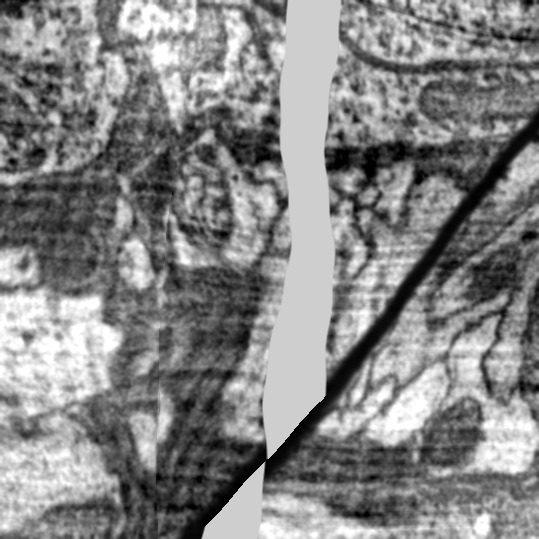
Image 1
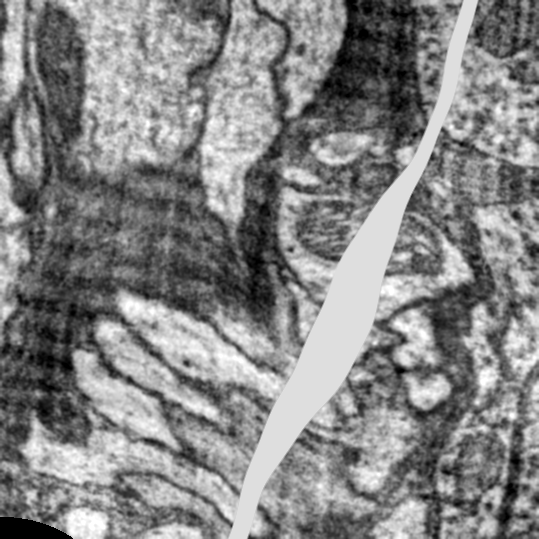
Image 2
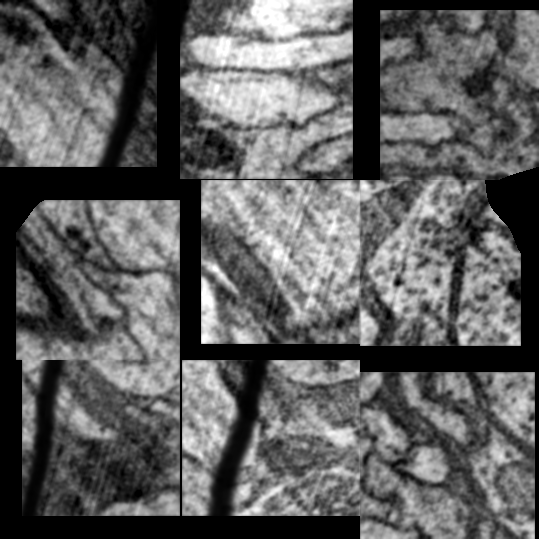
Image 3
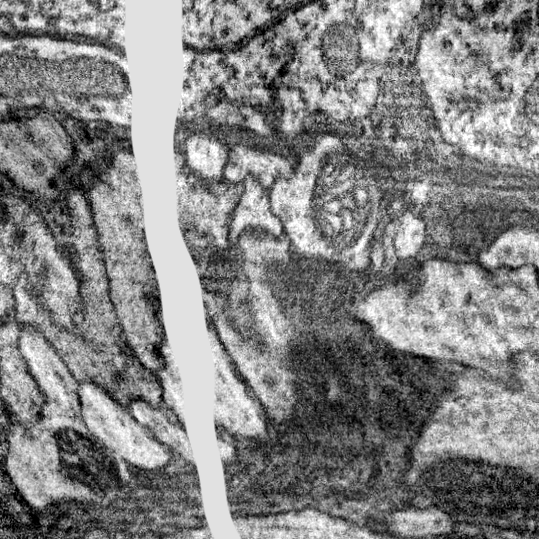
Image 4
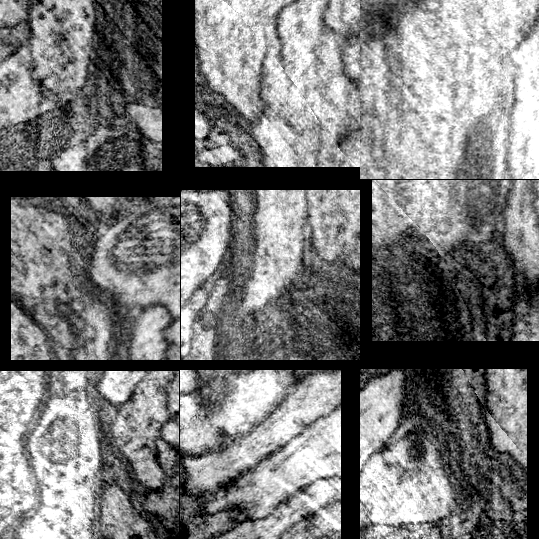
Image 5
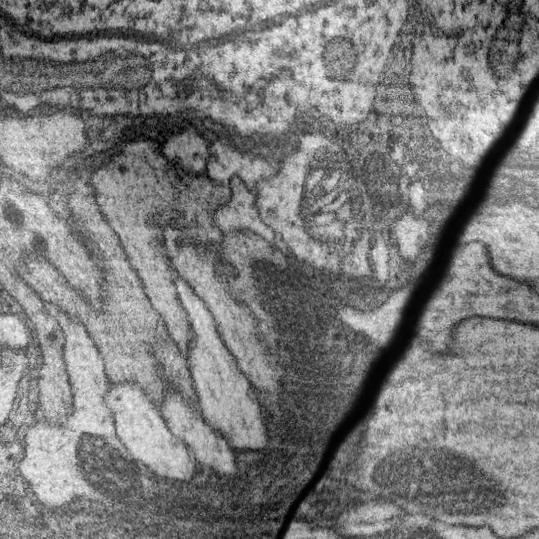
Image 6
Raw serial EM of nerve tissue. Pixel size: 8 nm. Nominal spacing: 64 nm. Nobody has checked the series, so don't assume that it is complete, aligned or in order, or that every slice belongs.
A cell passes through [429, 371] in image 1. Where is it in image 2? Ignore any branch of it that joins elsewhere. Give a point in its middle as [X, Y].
[139, 413]

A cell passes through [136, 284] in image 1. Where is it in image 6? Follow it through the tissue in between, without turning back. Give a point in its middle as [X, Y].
[410, 231]

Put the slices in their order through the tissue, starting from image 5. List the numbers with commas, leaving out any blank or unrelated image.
5, 3, 2, 6, 4, 1

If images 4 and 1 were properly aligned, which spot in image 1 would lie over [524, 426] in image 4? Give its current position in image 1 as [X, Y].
[48, 464]

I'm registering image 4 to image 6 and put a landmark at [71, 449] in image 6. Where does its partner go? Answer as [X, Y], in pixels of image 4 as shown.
[48, 439]

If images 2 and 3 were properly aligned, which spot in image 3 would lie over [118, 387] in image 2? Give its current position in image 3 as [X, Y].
[223, 91]

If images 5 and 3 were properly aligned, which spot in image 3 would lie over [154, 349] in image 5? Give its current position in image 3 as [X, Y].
[391, 445]

